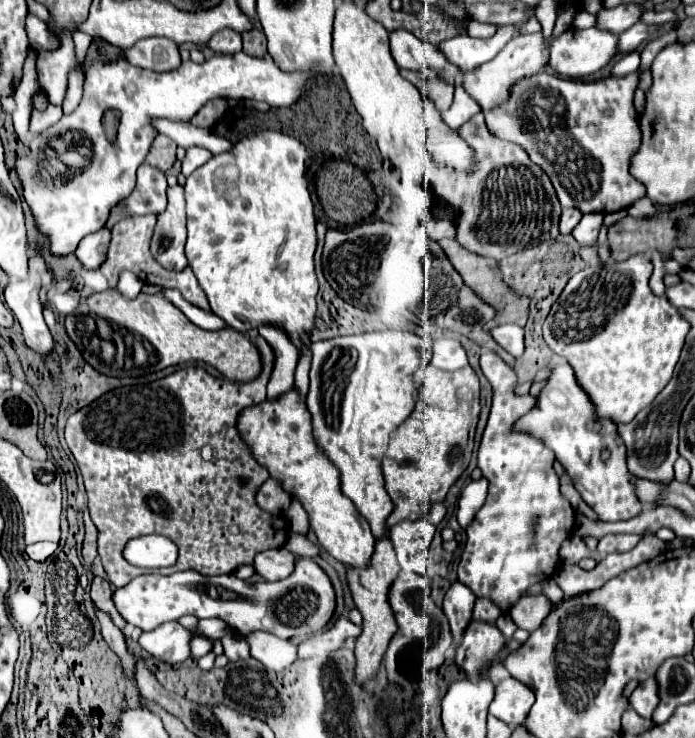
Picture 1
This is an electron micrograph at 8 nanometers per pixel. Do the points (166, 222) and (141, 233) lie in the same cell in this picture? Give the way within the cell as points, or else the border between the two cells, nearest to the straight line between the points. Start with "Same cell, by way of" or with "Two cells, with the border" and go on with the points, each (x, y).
Two cells, with the border (157, 216), (150, 244), (153, 257), (163, 267), (170, 270), (182, 271), (188, 266)

